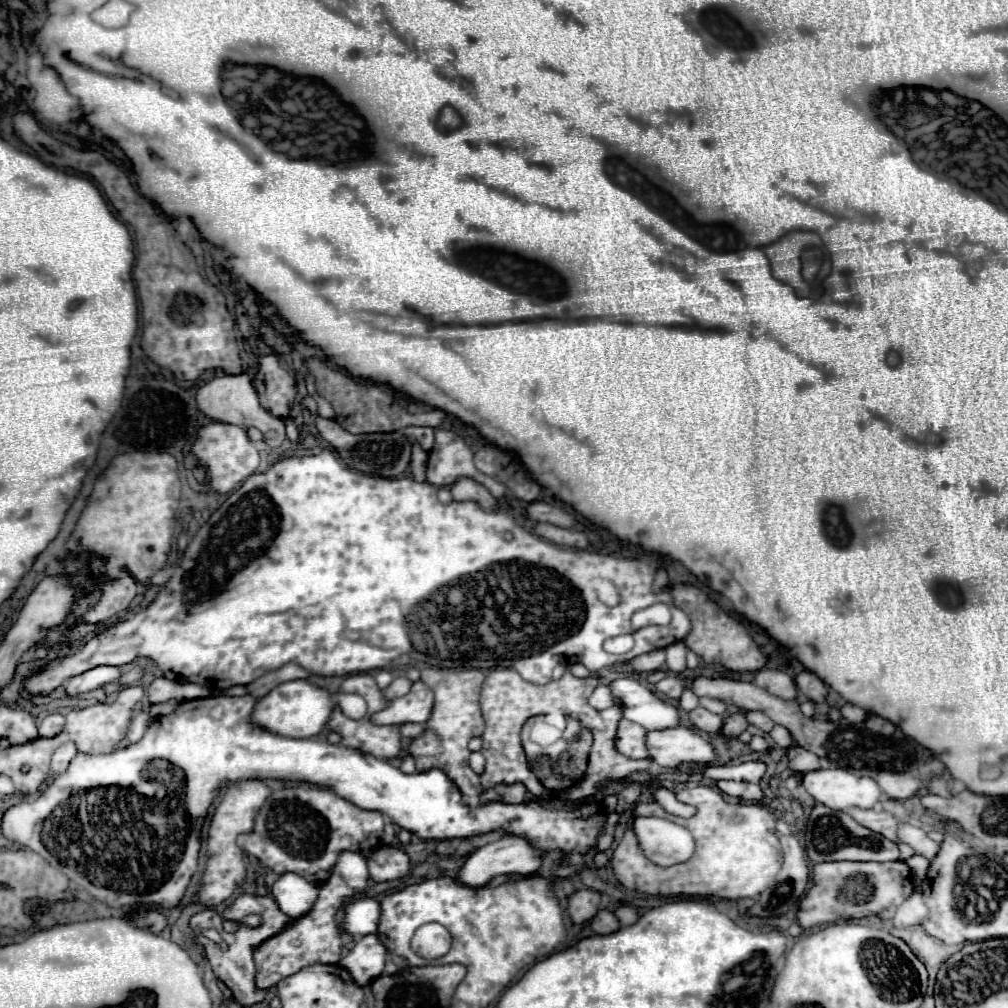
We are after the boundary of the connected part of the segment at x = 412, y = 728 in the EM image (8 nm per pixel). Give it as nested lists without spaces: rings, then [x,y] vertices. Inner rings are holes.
[[[405,723],[405,725],[399,727],[399,733],[401,733],[405,739],[413,739],[413,737],[417,737],[417,735],[423,731],[423,727],[425,727],[425,725],[421,725],[421,723]]]

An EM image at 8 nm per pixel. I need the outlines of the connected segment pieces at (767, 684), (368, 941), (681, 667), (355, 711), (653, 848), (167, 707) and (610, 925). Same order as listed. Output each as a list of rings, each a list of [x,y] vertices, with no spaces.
[[[761,669],[755,673],[755,681],[753,681],[757,687],[763,687],[767,693],[779,697],[779,699],[787,699],[787,701],[793,701],[797,699],[797,687],[795,687],[795,681],[783,673],[783,671],[777,671],[777,669]]]
[[[365,935],[361,937],[355,947],[339,961],[341,967],[347,967],[351,971],[351,977],[359,987],[371,985],[383,971],[387,949],[377,939],[377,935]]]
[[[679,641],[679,643],[673,643],[671,647],[667,647],[665,651],[667,651],[667,669],[671,669],[671,673],[675,673],[675,675],[685,673],[687,671],[687,665],[685,665],[687,647]]]
[[[297,679],[297,681],[281,683],[279,687],[271,689],[263,699],[259,699],[255,711],[251,713],[251,723],[255,723],[255,727],[263,727],[265,731],[283,737],[293,737],[293,739],[315,737],[325,729],[335,703],[339,703],[341,711],[351,719],[361,719],[367,715],[367,703],[361,695],[351,695],[351,693],[331,695],[327,689],[319,689],[311,685],[307,679]]]
[[[633,817],[629,827],[635,831],[643,855],[659,867],[685,863],[695,853],[693,835],[685,827],[667,819]]]
[[[171,699],[171,701],[165,701],[165,703],[155,703],[155,705],[151,705],[151,715],[153,717],[159,717],[159,715],[169,715],[169,713],[173,713],[177,709],[177,701],[175,699]]]
[[[603,909],[603,911],[597,911],[597,915],[593,917],[591,929],[597,935],[607,935],[607,933],[613,933],[613,931],[619,929],[619,921],[617,921],[617,917],[611,911]]]

